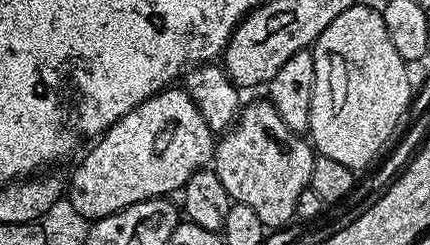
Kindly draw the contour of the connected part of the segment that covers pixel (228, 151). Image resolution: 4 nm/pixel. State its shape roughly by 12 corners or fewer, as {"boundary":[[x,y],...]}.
{"boundary":[[261,98],[212,171],[266,229],[297,215],[315,149]]}

